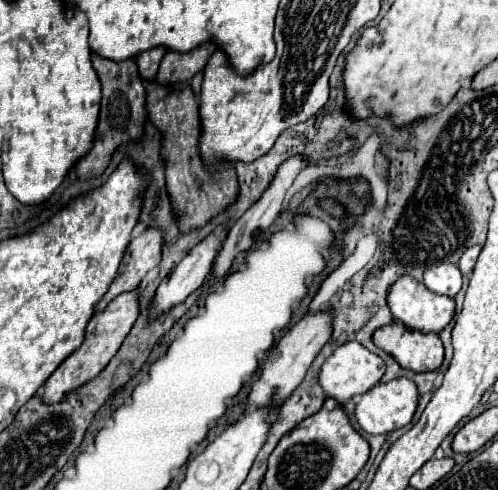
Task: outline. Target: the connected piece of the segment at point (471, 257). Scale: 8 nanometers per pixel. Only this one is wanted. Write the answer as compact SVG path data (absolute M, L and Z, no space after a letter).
M473 245L473 247L469 247L469 249L463 253L463 257L461 257L461 261L459 261L459 269L461 269L463 275L469 275L469 273L473 271L479 253L481 253L481 245Z

